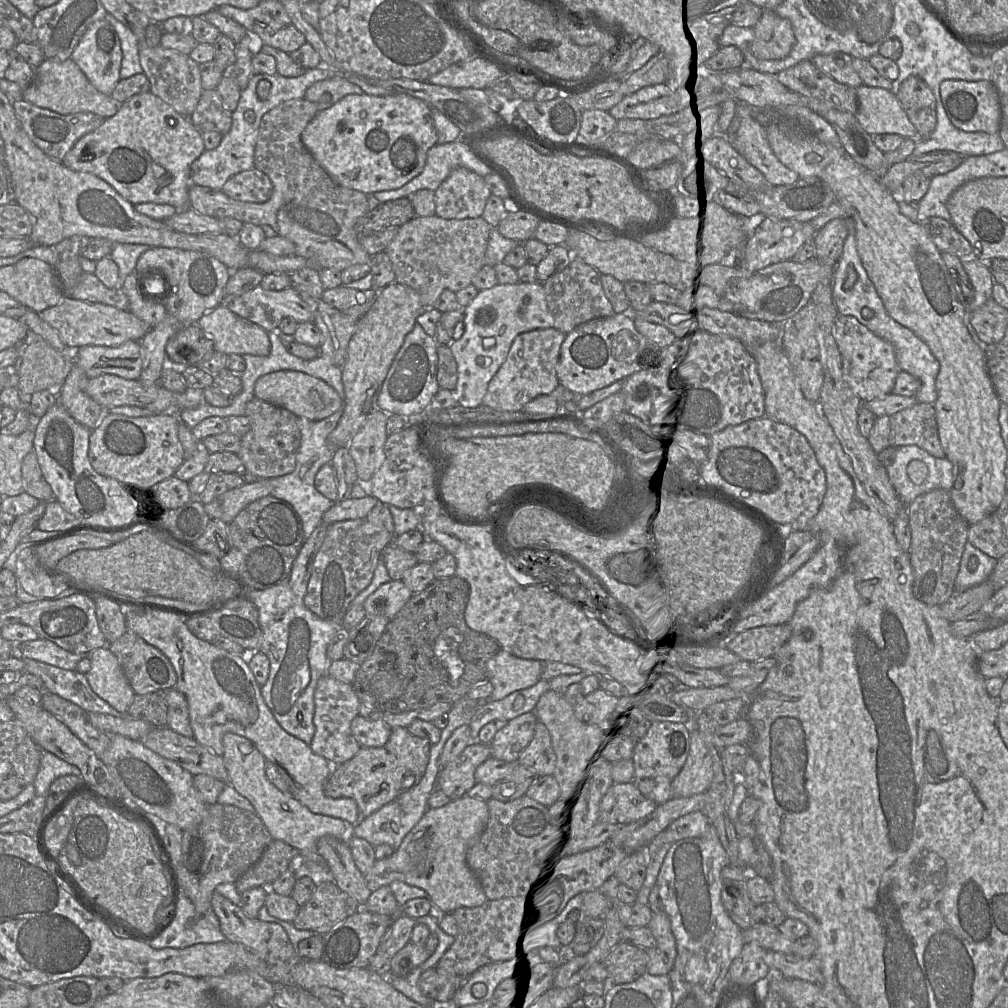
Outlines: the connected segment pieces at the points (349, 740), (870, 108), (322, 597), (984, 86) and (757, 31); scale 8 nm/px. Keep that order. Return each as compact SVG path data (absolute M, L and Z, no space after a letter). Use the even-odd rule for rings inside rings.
M328 674L318 680L314 693L315 733L310 748L333 766L351 760L361 748L351 732L351 722L359 716L360 704L352 684L340 682Z
M861 85L856 88L858 96L857 119L866 132L871 135L899 134L905 138L917 138L918 130L903 110L897 96L890 90Z
M381 502L363 518L329 525L313 562L304 605L323 620L342 623L351 602L371 583L381 551L393 544L395 537L392 514Z
M944 80L940 85L943 106L950 121L965 132L999 134L1001 104L998 92L991 81Z
M764 10L753 29L751 51L758 59L784 59L795 44L790 20L780 17L774 10Z

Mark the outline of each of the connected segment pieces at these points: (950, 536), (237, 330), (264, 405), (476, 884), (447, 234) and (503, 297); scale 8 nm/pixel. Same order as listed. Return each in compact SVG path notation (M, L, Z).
M934 489L916 497L908 505L911 543L910 563L913 568L913 594L930 606L944 604L955 592L955 579L968 541L969 524L955 509L950 491Z
M225 304L205 313L197 325L212 339L216 352L268 356L271 351L268 332L238 316Z
M256 397L246 404L245 416L250 420L250 429L240 439L241 448L237 455L242 461L241 473L256 478L274 478L293 472L301 442L298 417Z
M467 795L450 800L439 808L429 808L420 821L404 837L391 856L376 860L364 876L373 891L393 881L416 886L428 894L434 911L452 913L460 907L477 907L488 899L482 885L466 862L466 851L483 833L489 818L486 800Z
M437 215L420 217L398 228L397 235L386 248L396 282L416 291L425 309L433 308L442 291L457 292L470 284L485 265L485 253L493 227L483 219L443 219Z
M518 282L500 284L480 290L477 296L463 308L463 335L450 343L457 363L458 379L454 398L459 405L474 408L482 404L488 384L504 363L515 337L534 329L554 326L549 312L543 284Z

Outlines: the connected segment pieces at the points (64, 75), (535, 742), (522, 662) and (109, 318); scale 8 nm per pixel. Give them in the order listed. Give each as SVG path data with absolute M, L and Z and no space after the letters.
M45 58L35 69L34 78L24 88L21 99L59 114L92 112L105 119L115 115L121 105L111 95L98 91L71 58L64 61Z
M539 719L535 721L530 743L522 750L517 762L530 771L535 771L537 776L553 775L556 757L549 731Z
M500 649L488 661L488 680L493 691L487 701L501 700L517 690L535 685L542 672L540 660L519 658Z
M66 296L58 305L38 314L57 330L67 349L72 352L87 345L111 347L119 346L129 340L140 341L151 329L129 310L123 311L110 305L85 302Z

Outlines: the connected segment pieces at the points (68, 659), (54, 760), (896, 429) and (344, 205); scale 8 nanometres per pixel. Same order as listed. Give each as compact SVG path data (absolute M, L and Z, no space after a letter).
M46 639L18 643L21 658L34 659L62 669L75 671L77 664L84 658L90 659L90 653L74 654Z
M42 751L38 773L33 782L36 796L46 796L51 783L65 775L81 776L81 771L73 764L58 758L51 752Z
M917 403L913 407L904 409L890 416L890 445L899 448L902 446L915 445L935 458L946 458L938 436L938 426L933 404Z
M303 98L285 101L262 117L254 152L254 167L266 174L273 184L273 192L268 201L241 202L228 197L222 190L191 185L188 190L189 207L199 214L215 218L233 218L260 227L268 225L277 236L287 238L295 244L295 255L307 259L316 266L310 268L344 271L356 264L369 264L371 259L355 231L356 222L369 211L368 195L335 182L304 146L301 140L302 133L318 113L317 104Z

